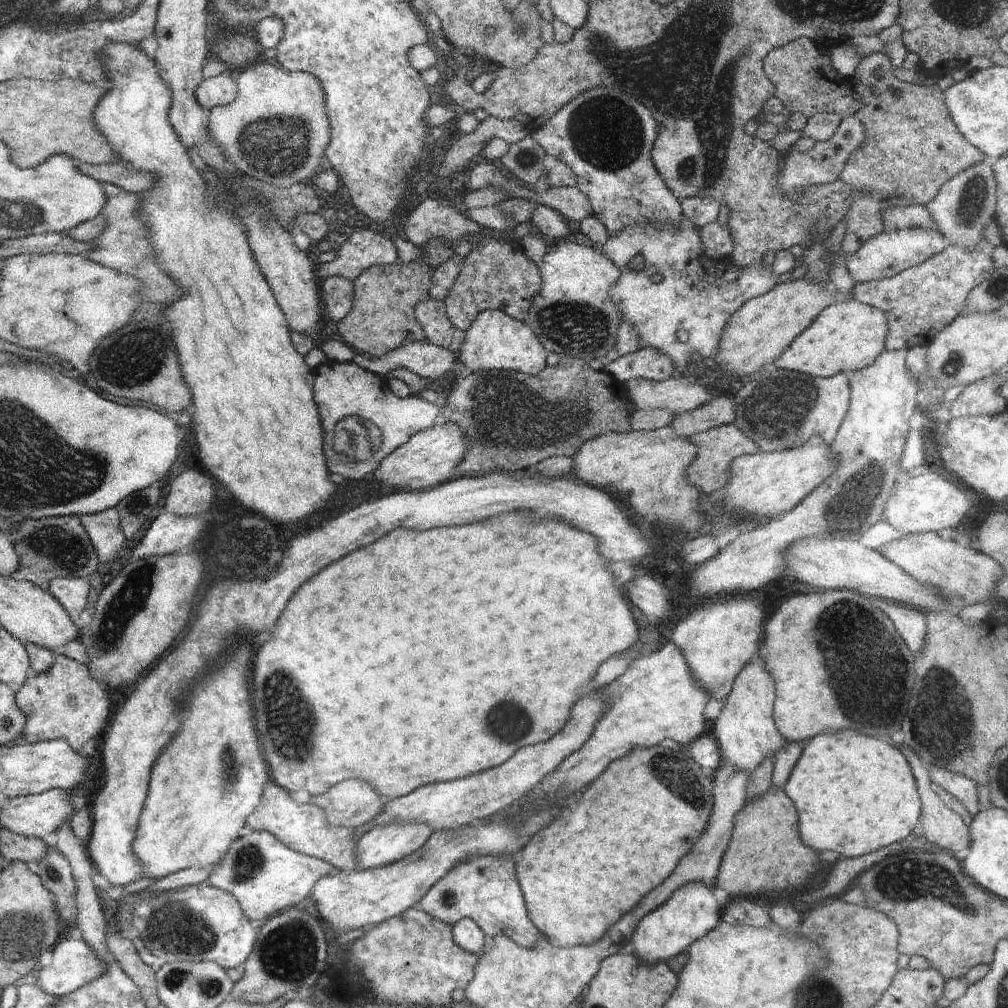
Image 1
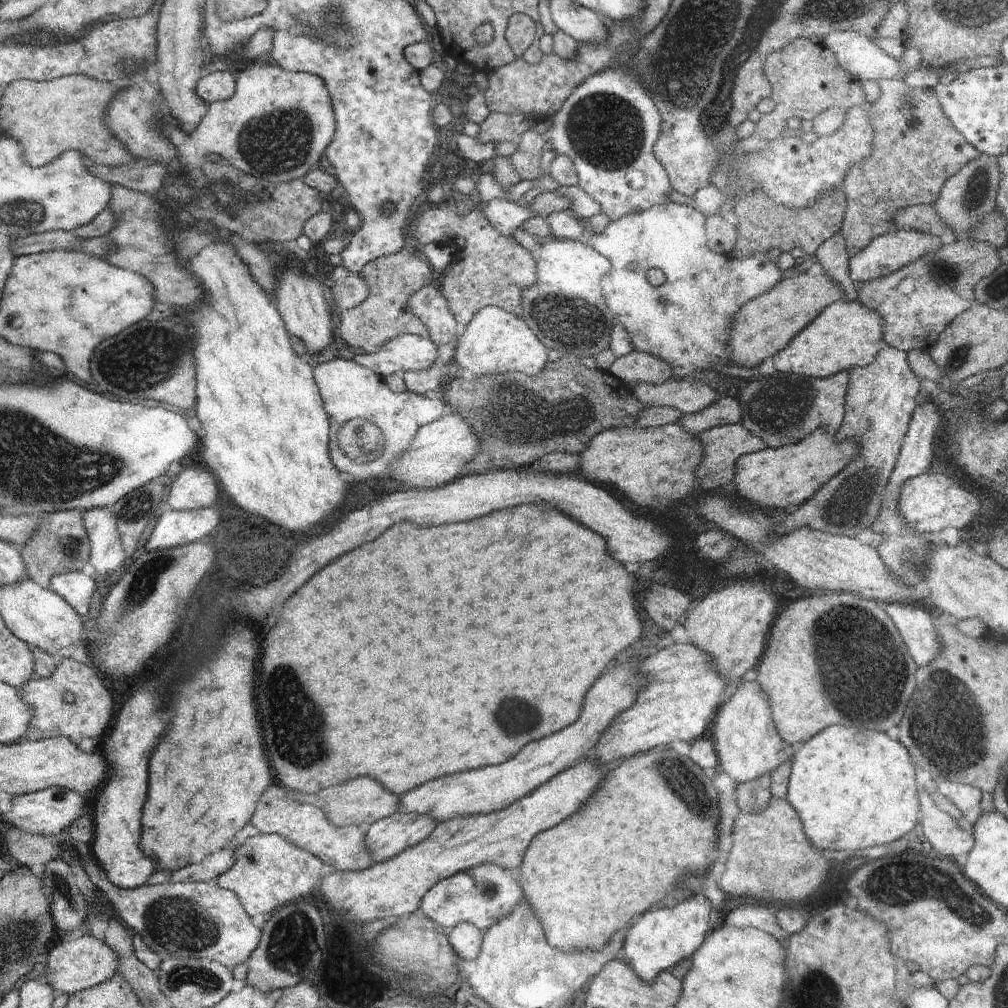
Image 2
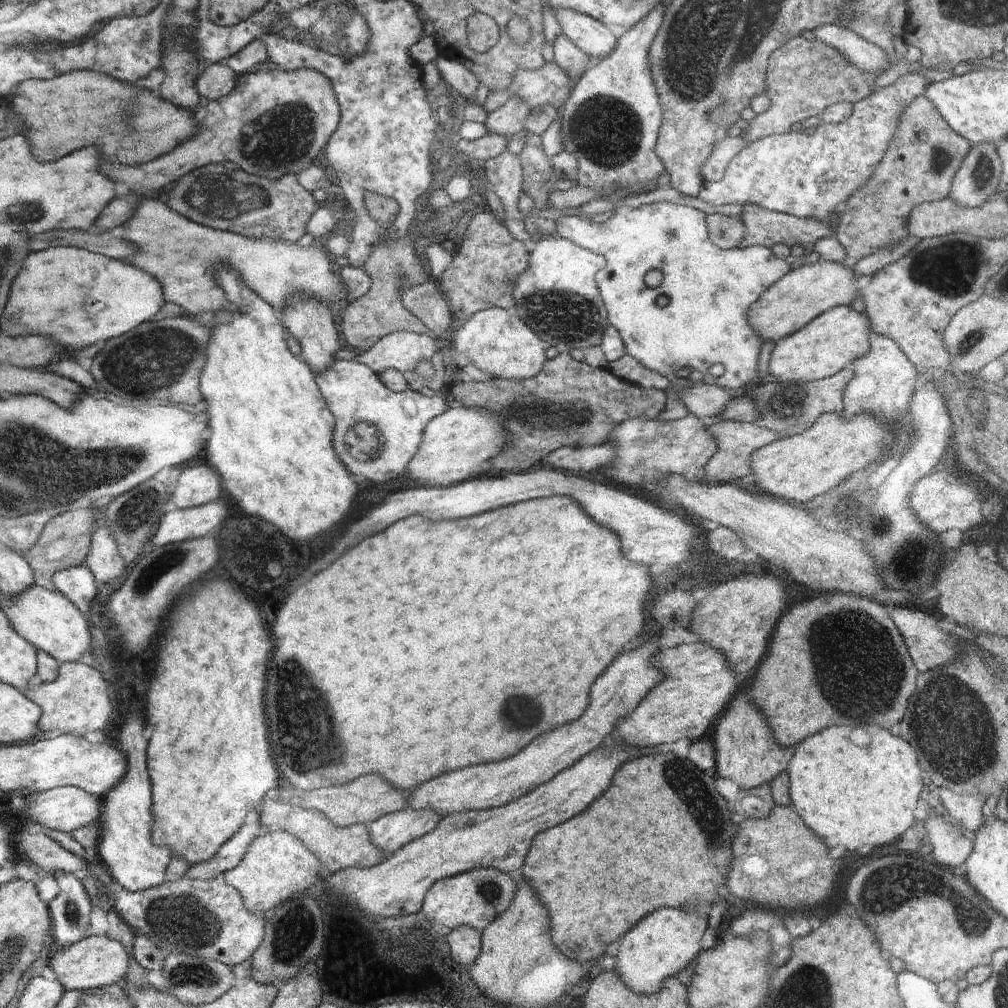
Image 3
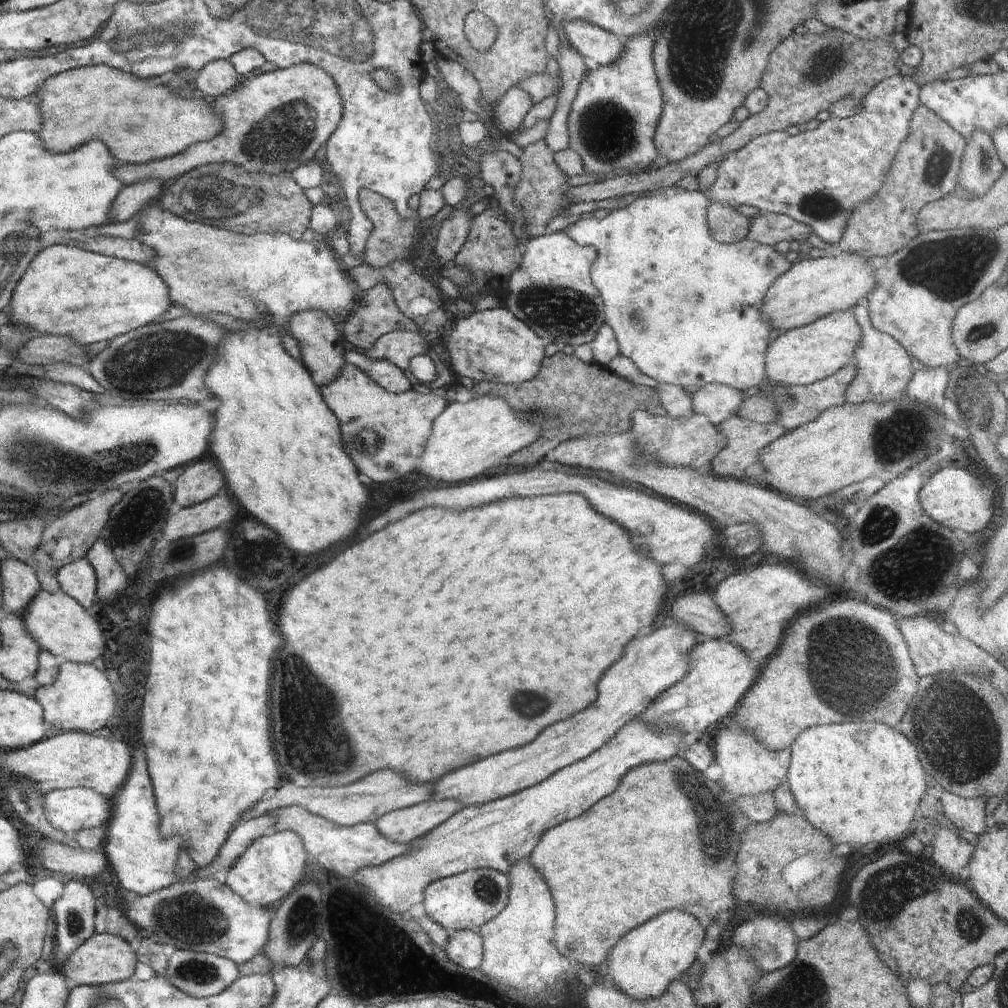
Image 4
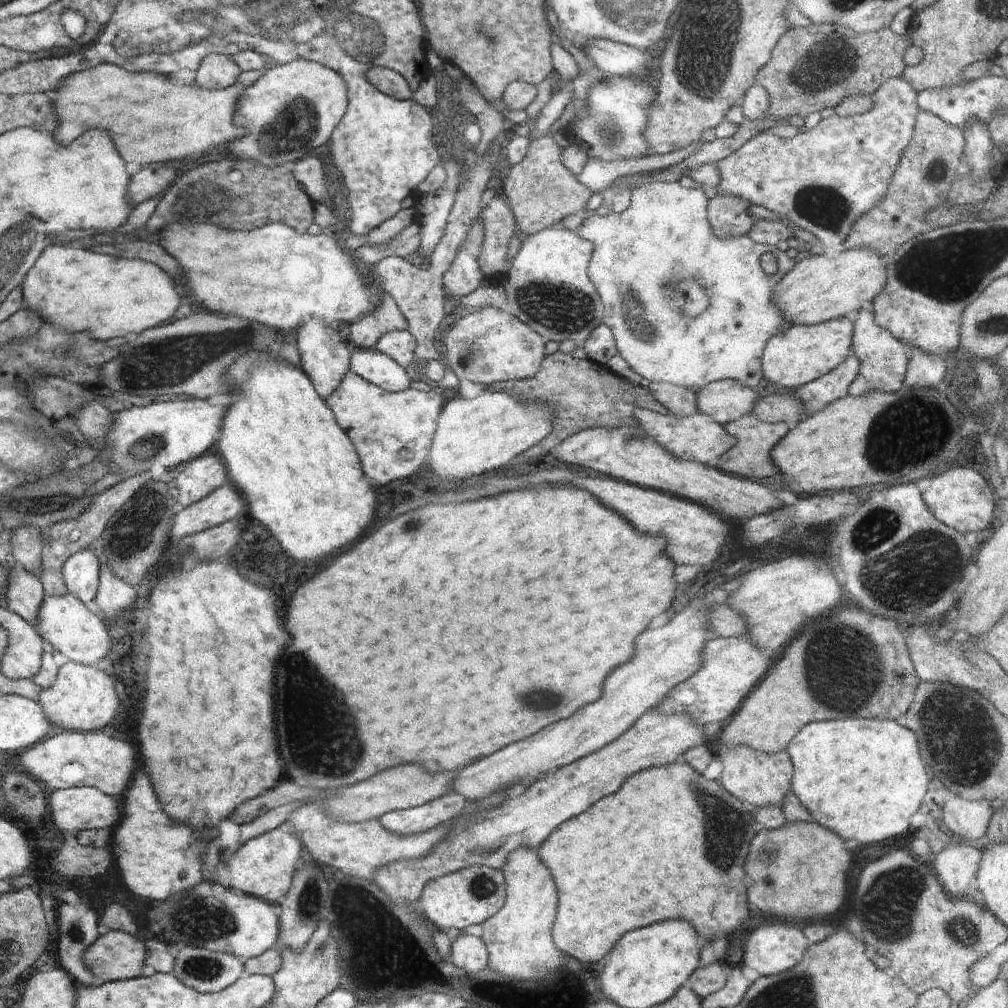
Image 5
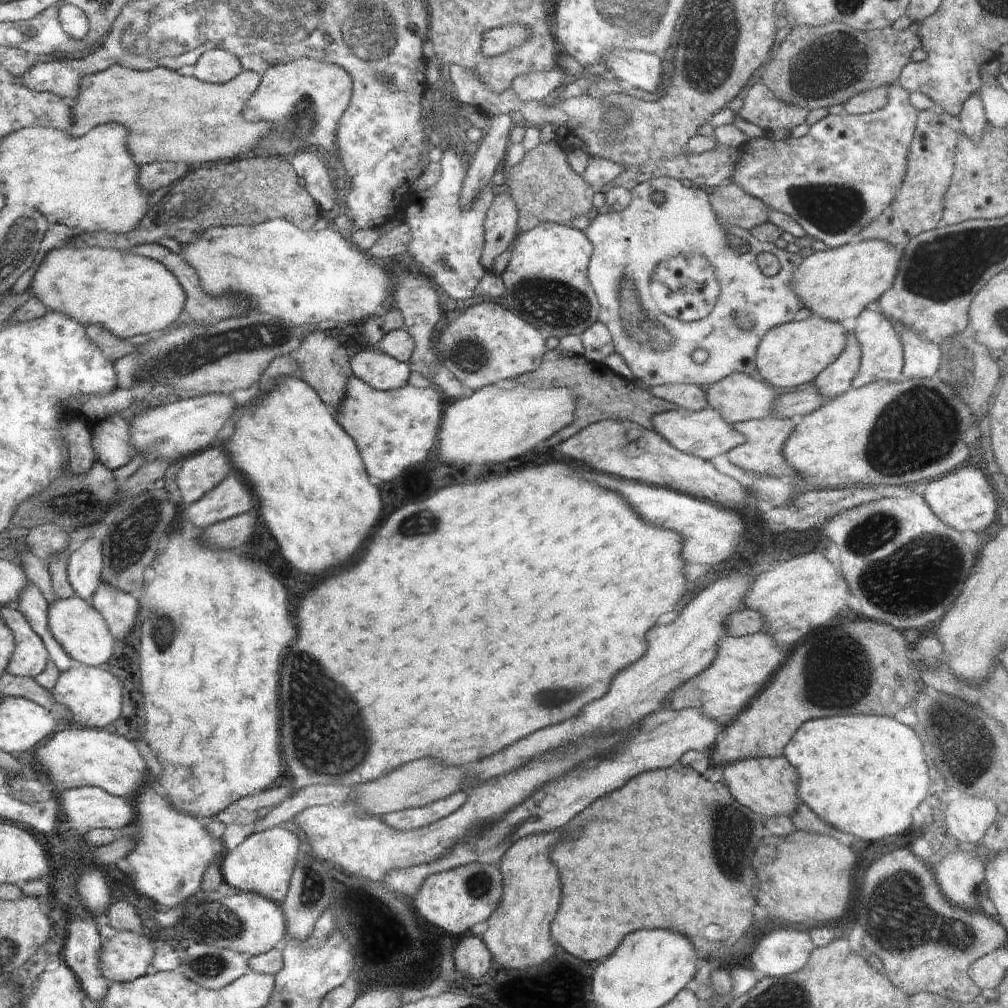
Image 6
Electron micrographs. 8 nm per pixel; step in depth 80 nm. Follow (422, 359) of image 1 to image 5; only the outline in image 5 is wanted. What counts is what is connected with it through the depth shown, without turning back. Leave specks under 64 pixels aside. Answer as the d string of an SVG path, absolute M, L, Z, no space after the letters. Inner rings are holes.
M396 330L384 334L374 347L377 352L392 358L402 368L406 369L414 359L416 342L409 331Z

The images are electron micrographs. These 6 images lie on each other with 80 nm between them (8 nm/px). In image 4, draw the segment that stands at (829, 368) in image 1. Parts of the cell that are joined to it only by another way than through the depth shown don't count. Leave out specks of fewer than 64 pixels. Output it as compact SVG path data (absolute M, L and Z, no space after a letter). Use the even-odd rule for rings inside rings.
M851 310L834 312L808 326L782 331L768 344L764 354L766 384L810 385L835 374L853 360L854 346L860 340L860 326Z

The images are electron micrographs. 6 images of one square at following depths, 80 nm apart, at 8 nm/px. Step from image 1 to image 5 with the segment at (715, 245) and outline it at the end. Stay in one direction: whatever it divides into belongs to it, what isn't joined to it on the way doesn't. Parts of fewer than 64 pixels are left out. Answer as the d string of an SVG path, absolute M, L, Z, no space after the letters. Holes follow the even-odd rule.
M717 194L707 202L708 220L718 238L736 238L751 232L756 219L749 215L752 204L732 194Z

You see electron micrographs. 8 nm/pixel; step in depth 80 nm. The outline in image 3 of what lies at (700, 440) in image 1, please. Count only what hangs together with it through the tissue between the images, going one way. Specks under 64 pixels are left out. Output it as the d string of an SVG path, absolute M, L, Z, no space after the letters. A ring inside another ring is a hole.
M720 420L713 422L708 425L708 430L710 430L710 434L712 436L716 436L716 444L718 444L718 450L716 450L715 456L712 456L710 460L708 460L708 464L706 464L706 468L704 471L704 481L712 482L712 484L717 484L718 482L744 482L747 480L747 477L750 476L750 454L754 452L754 450L758 450L771 444L773 441L776 441L776 432L774 430L768 430L768 428L762 428L762 426L758 426L755 423L744 423L737 422L734 420Z

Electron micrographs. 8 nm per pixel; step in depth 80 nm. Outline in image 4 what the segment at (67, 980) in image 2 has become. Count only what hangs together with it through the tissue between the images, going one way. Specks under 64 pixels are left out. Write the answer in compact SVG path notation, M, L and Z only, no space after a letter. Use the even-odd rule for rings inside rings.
M96 934L92 938L88 938L80 948L74 949L70 962L57 966L56 970L60 971L65 979L68 980L68 986L72 992L75 987L83 985L101 986L114 985L122 980L129 980L134 974L134 966L136 966L136 954L132 952L134 945L129 940L116 934Z

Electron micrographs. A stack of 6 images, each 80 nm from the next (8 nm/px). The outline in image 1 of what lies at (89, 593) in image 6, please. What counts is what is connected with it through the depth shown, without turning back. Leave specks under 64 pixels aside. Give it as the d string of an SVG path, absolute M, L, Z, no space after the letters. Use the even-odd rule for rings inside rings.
M58 577L52 580L48 592L61 602L61 605L75 619L88 604L88 590L90 582L88 578Z

